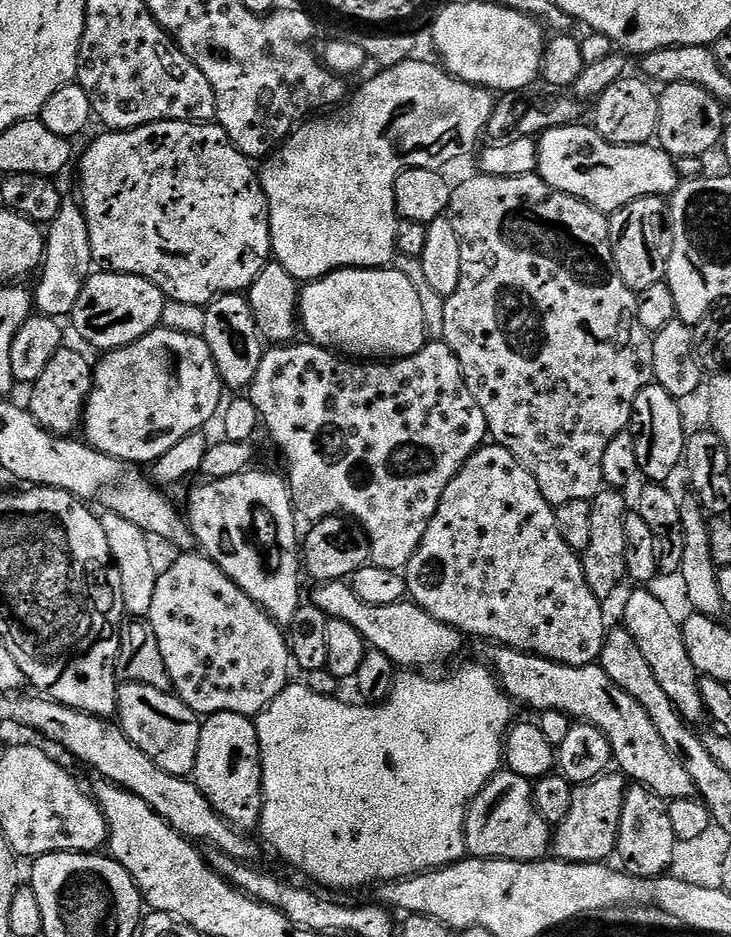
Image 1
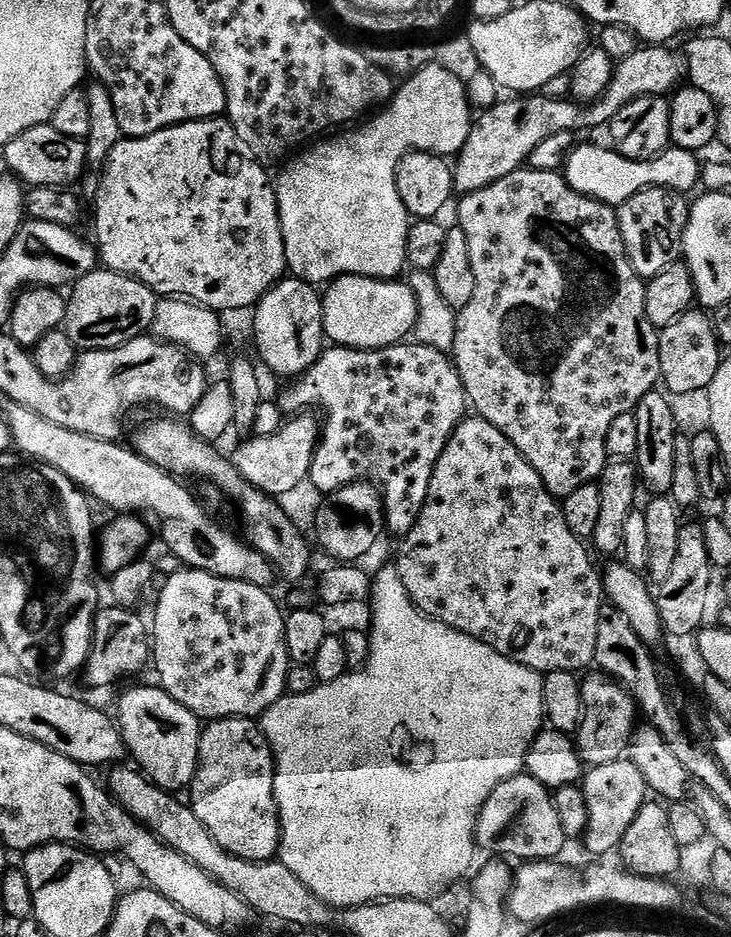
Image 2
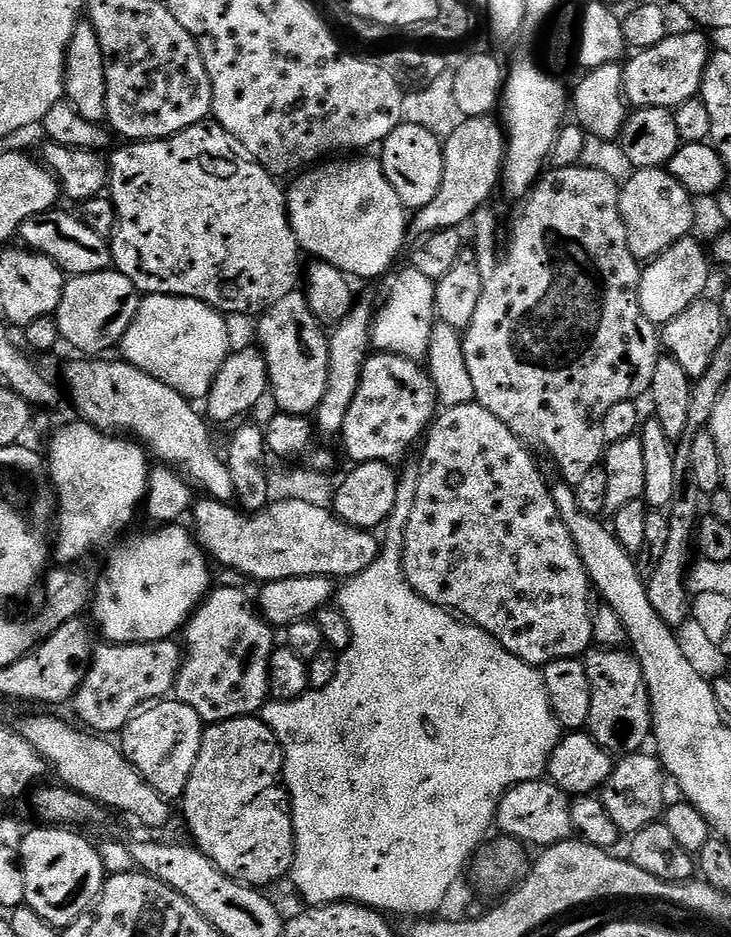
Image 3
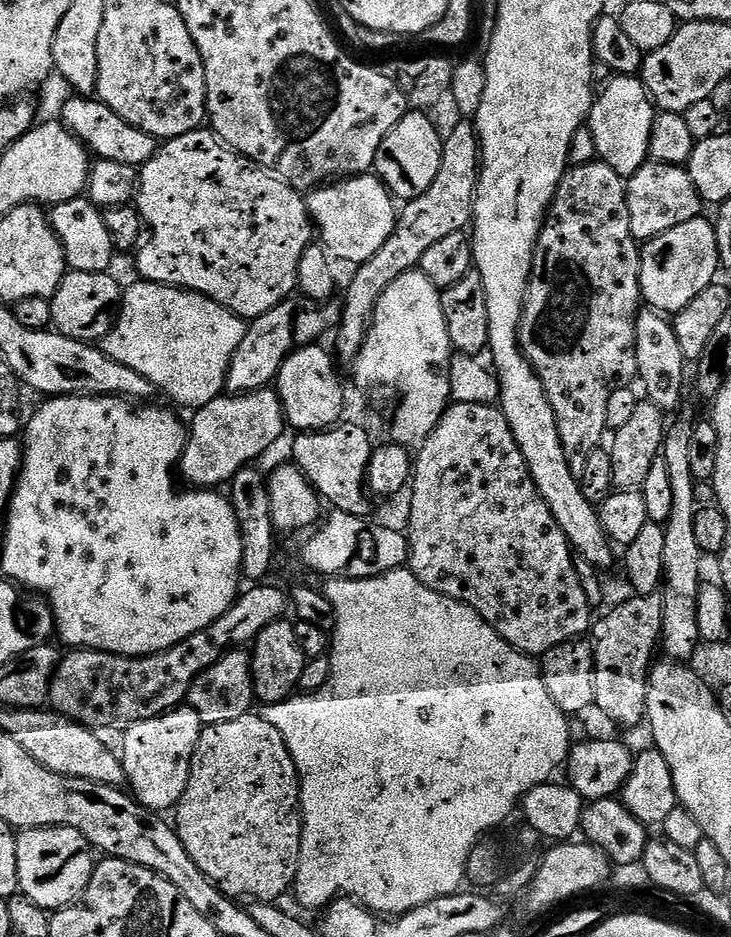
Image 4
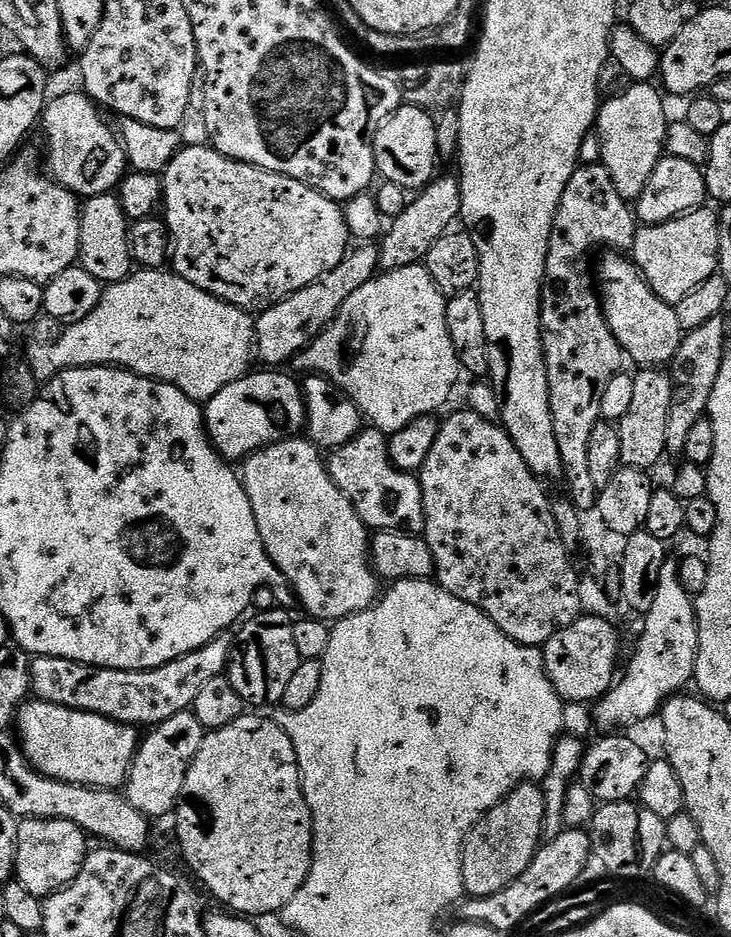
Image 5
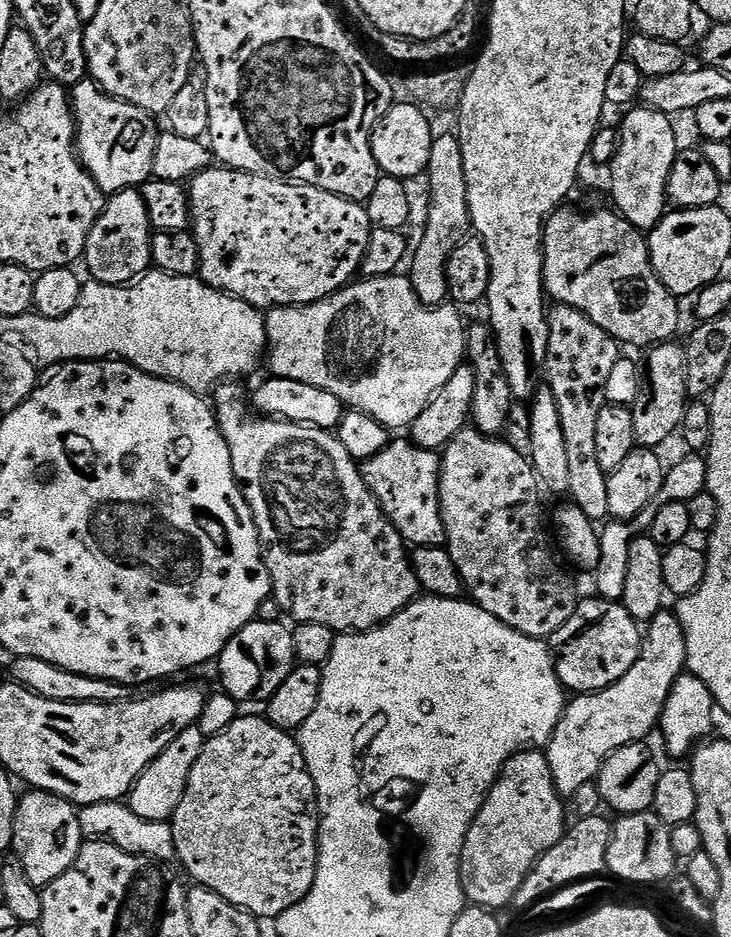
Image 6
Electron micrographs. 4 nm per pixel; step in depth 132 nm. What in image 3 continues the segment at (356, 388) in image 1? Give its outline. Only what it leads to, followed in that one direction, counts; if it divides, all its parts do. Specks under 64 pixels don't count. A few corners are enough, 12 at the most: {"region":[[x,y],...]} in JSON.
{"region":[[376,352],[342,433],[353,465],[403,465],[437,415],[417,361]]}

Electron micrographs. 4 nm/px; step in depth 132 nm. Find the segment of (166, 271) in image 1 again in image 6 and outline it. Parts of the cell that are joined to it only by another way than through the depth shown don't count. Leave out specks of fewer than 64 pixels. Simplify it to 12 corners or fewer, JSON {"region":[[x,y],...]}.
{"region":[[213,166],[199,279],[261,310],[361,271],[363,203]]}

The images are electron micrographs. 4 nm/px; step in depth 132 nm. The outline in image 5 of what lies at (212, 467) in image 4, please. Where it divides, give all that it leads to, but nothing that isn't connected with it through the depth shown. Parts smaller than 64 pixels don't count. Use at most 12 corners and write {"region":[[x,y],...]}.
{"region":[[249,373],[206,404],[217,452],[243,462],[305,431],[298,380]]}

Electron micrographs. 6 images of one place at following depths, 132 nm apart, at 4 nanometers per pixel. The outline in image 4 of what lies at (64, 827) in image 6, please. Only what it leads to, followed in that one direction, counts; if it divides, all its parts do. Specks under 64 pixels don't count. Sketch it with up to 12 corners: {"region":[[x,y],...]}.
{"region":[[73,828],[16,837],[20,892],[45,910],[80,899],[94,849]]}

